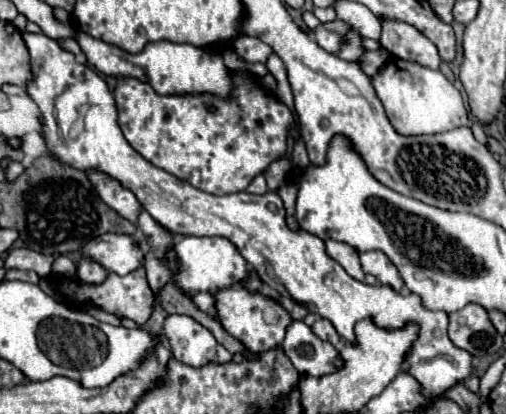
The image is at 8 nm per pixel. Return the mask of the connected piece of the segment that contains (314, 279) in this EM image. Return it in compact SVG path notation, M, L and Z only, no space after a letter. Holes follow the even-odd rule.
M23 32L23 40L29 48L31 60L45 60L39 70L33 70L33 78L27 80L25 90L41 112L41 134L53 158L77 170L103 172L111 180L119 180L123 188L137 196L141 206L155 218L155 222L173 234L223 236L231 240L265 284L279 294L289 294L303 306L311 306L309 312L327 318L347 342L355 340L353 326L363 318L373 318L377 326L389 330L403 326L407 320L417 322L421 332L419 340L411 348L411 354L407 356L407 372L419 380L427 398L437 398L455 382L463 382L471 374L471 354L459 350L447 336L447 312L425 308L417 294L403 296L387 286L369 286L351 278L341 264L325 254L325 244L321 238L305 230L291 232L287 228L285 208L275 192L235 192L215 196L153 166L125 140L117 122L115 98L97 72L79 64L69 50L45 34ZM269 204L275 206L275 212L269 210Z

